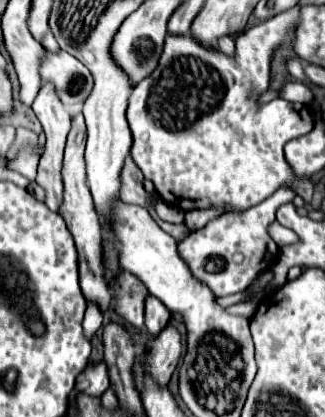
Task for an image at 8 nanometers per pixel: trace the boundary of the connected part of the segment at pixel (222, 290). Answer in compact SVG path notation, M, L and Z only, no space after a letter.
M279 187L279 193L267 197L263 203L241 211L227 213L217 219L211 219L205 227L189 233L177 247L179 257L187 263L187 267L195 273L203 285L207 285L215 297L225 297L233 293L241 293L249 287L249 283L257 277L257 273L269 269L277 257L277 245L269 237L267 227L275 221L275 211L291 203L295 191L291 187Z

